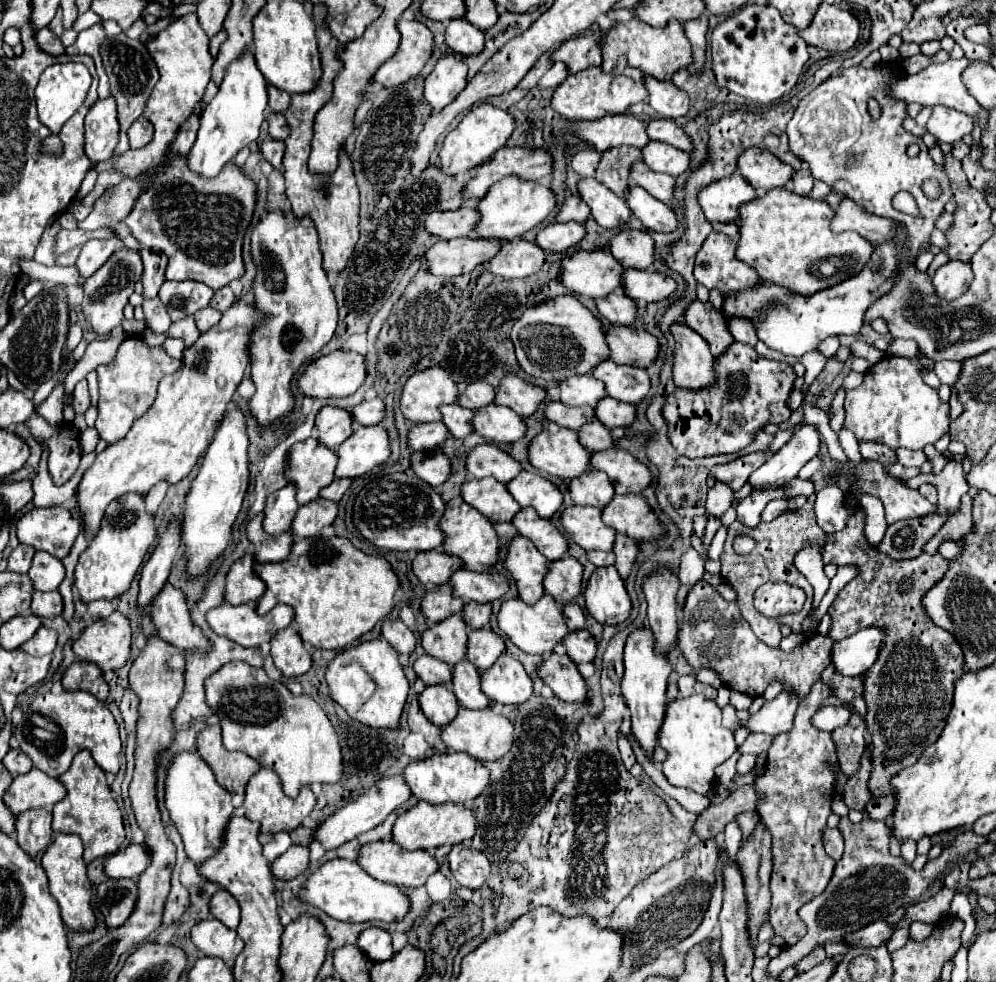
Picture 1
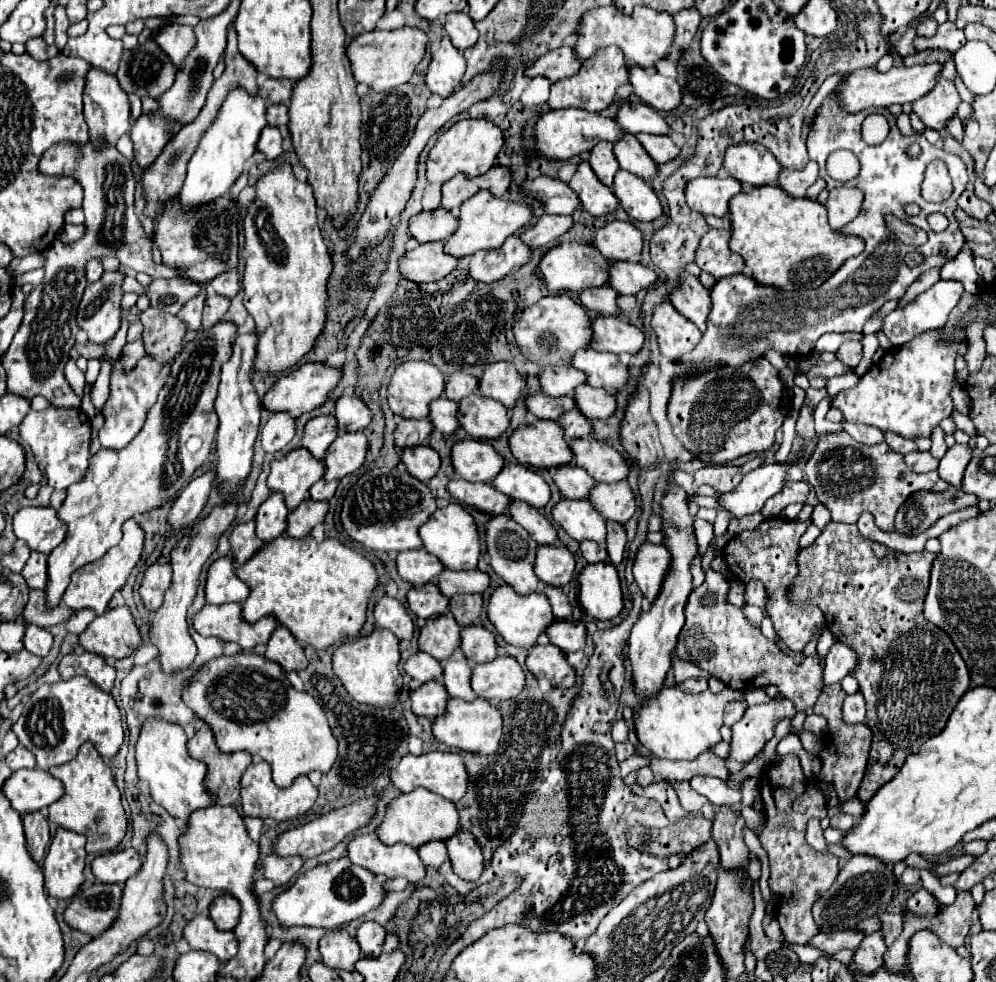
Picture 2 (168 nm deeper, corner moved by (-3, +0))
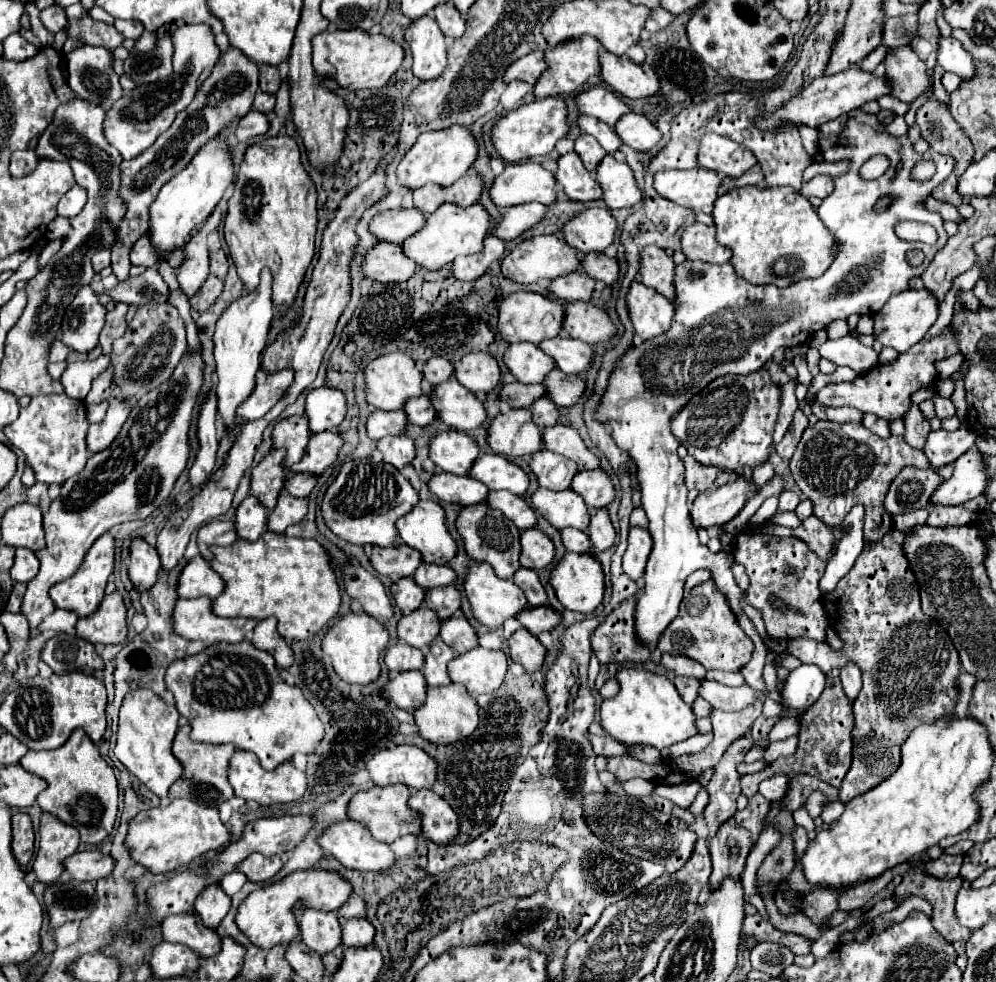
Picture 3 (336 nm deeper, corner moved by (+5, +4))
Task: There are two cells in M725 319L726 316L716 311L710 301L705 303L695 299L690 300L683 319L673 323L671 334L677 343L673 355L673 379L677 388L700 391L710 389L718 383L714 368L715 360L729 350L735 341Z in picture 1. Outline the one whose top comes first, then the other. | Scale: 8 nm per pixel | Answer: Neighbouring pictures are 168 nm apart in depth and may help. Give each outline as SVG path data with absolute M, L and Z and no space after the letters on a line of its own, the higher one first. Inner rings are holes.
M699 299L690 300L689 306L683 314L684 324L699 334L708 342L714 357L719 358L730 349L735 338L728 330L726 316L716 311L710 301L705 303Z
M683 319L671 326L676 347L673 355L673 379L677 388L700 391L718 383L715 374L716 357L706 340L691 330Z

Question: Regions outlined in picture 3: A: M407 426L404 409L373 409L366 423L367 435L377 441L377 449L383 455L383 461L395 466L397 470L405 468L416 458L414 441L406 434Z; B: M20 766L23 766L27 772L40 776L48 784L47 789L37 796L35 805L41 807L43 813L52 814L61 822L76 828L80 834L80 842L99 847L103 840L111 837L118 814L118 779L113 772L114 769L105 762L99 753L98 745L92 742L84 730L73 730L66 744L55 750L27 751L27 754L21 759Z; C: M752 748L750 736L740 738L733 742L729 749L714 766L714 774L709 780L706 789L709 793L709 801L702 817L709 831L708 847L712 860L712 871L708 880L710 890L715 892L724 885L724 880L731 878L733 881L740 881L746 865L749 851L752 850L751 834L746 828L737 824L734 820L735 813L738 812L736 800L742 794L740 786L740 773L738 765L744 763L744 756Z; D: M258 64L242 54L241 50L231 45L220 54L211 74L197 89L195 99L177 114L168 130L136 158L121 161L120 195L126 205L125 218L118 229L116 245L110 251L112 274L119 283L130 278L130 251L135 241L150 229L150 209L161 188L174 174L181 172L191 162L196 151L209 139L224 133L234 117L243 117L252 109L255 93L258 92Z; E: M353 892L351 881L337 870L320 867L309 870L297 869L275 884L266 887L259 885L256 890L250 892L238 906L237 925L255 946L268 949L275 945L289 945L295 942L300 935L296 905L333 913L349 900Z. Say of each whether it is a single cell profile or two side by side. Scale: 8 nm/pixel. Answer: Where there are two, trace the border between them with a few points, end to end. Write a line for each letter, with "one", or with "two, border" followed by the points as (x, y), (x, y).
A: two, border (405, 433), (388, 435), (381, 437), (377, 441)
B: one
C: two, border (733, 818), (730, 817), (709, 838)
D: one
E: one

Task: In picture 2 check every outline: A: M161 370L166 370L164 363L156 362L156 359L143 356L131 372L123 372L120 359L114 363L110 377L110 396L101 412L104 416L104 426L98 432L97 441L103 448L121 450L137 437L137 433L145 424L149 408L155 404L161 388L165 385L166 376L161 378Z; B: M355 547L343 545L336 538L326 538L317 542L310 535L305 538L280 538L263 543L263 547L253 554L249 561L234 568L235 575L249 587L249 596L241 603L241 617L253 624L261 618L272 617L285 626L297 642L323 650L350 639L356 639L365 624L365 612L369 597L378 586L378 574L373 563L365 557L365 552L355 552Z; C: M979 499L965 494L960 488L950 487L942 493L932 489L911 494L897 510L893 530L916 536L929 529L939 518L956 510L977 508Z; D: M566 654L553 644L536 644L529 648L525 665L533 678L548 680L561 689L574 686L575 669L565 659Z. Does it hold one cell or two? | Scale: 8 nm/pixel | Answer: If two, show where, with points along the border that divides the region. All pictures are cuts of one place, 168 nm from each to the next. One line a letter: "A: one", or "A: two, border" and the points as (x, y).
A: one
B: one
C: one
D: one

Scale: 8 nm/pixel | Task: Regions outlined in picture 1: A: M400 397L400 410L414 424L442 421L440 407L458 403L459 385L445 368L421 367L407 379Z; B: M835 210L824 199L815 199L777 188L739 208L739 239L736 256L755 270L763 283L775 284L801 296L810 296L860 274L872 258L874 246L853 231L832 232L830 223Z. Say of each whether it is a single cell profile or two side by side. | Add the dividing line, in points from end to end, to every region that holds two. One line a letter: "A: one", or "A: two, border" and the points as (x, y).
A: one
B: one

